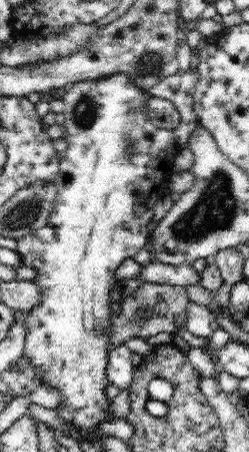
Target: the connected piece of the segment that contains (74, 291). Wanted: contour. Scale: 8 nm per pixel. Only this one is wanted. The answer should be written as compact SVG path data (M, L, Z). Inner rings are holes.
M189 69L186 72L180 71L177 74L161 79L156 85L151 86L151 88L141 88L126 72L115 72L115 74L111 74L111 76L103 76L103 78L97 80L75 82L75 84L65 92L62 99L64 102L62 114L65 115L64 138L67 141L68 147L61 153L59 178L57 178L54 183L56 196L48 218L48 223L43 228L34 230L32 233L26 234L17 240L18 254L22 256L25 266L37 270L39 277L34 280L34 282L42 288L41 302L31 309L29 317L27 317L27 325L29 325L27 329L29 329L29 332L27 332L27 342L25 342L25 354L23 356L27 357L27 359L40 370L45 385L57 389L57 391L63 395L62 405L58 410L59 416L61 416L63 420L75 424L75 426L83 426L85 430L89 430L91 426L95 426L95 424L99 424L99 422L111 418L111 416L107 416L103 410L105 410L107 404L109 404L107 398L104 396L104 389L108 386L105 370L109 359L108 345L110 344L110 342L108 342L109 338L106 335L106 329L110 326L110 318L114 312L114 305L109 301L109 292L111 292L113 284L116 283L113 274L115 274L117 266L119 266L125 258L133 258L141 248L145 248L145 244L149 243L150 232L147 230L147 222L153 218L153 206L155 206L155 202L158 201L159 196L164 190L167 179L172 173L173 160L175 160L175 156L179 154L183 148L188 147L188 140L190 139L191 133L200 126L196 112L194 111L193 100L196 81L197 72L193 73L193 71ZM151 97L165 98L165 100L170 100L173 103L181 116L177 128L174 130L163 130L157 128L157 126L153 124L147 111L147 100Z

